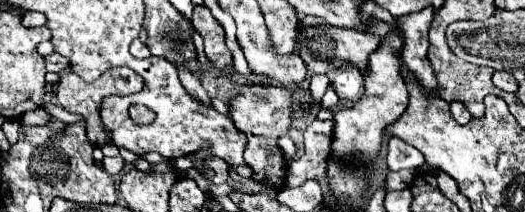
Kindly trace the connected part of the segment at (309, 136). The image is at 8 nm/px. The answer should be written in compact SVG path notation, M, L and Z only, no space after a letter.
M314 120L304 132L304 156L292 160L286 172L286 188L298 188L306 180L318 180L326 176L330 162L330 142L334 138L332 120Z

